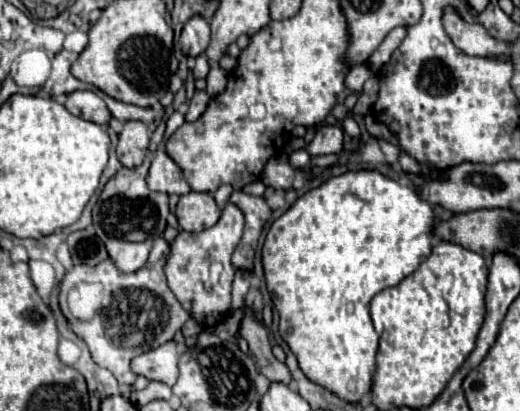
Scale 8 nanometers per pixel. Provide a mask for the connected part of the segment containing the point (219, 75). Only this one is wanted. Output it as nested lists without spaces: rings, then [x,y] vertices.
[[[216,66],[216,68],[212,68],[210,72],[208,72],[208,76],[206,76],[206,82],[208,82],[208,88],[206,88],[206,92],[210,94],[210,96],[218,96],[224,88],[226,88],[226,72],[220,68],[220,66]]]

